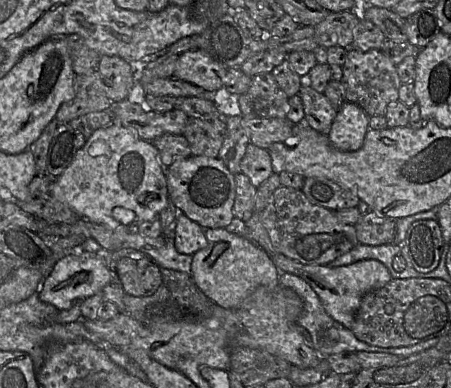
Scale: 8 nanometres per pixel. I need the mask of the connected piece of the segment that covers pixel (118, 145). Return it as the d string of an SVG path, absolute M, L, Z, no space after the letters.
M113 124L95 130L87 138L70 166L55 180L52 195L77 213L80 219L133 233L142 222L159 218L159 213L169 205L166 173L160 164L159 151L151 141L140 138L134 129Z

